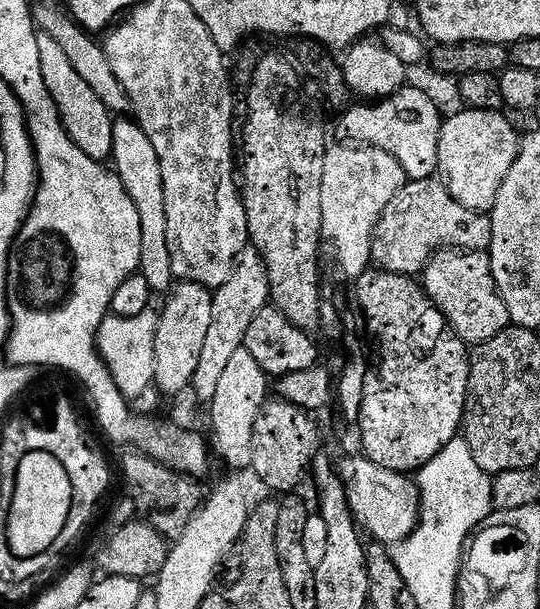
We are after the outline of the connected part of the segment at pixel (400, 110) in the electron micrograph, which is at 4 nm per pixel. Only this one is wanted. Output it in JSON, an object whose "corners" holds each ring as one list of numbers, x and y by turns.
{"corners":[[407,85,390,98,362,105,346,119,351,140,388,152,406,171,407,180,429,179,438,169,438,150,444,115,418,87]]}

